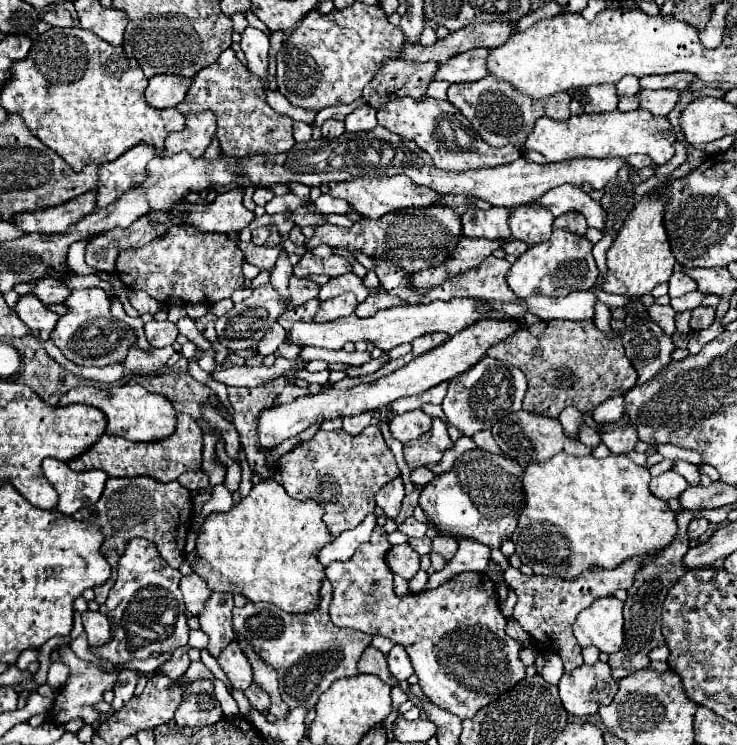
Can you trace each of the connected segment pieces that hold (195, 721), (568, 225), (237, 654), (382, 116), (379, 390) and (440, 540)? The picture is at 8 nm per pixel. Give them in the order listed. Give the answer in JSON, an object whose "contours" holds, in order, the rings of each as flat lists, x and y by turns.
{"contours":[[[193,681,185,689,183,701,175,713,175,721,181,727,203,727,223,719,223,711,213,693,211,681]],[[565,213,563,217,555,219,555,229,565,229,565,231,571,231,579,237,585,237,587,223,585,223,585,217,579,213]],[[233,641,219,657,219,665,225,671,227,679,231,681,233,689,245,691,251,683,253,683,253,673,251,673,251,665,247,661,247,657,243,655,243,651,239,649,237,641]],[[397,97,377,109,377,121,391,133,397,133,409,141,417,141,417,145,421,145,421,149,433,157,435,167,439,169,467,171,479,167,495,167,521,157,521,151,515,145,491,147,489,143,485,143,481,135,475,133,471,123,465,121,465,115,457,111,449,101,439,101,433,97]],[[485,319,485,321,479,321,477,325,469,325,469,329,457,333,457,337,449,337,437,349,431,349,429,353,423,353,421,357,415,357,405,367,401,367,395,373,391,373,387,377,381,377,373,383,361,383,361,385,355,385,349,391,339,391,339,389,333,387,325,393,299,397,291,403,267,409,259,417,259,445,271,449,271,447,277,447,281,441,299,435,301,431,305,431,307,427,311,427,317,421,365,413,365,411,377,409,381,405,389,405,399,397,409,397,409,395,423,393,425,389,431,389,433,385,439,385,441,381,451,381,459,373,471,369,473,363,481,361,491,345,495,345,497,341,503,341,505,337,511,337,515,331,517,331,517,325,509,325,509,321,489,321,489,319]],[[437,535,433,539,433,551,441,553,445,557,445,561,451,561,453,553,457,553,457,539,453,539,449,535]]]}

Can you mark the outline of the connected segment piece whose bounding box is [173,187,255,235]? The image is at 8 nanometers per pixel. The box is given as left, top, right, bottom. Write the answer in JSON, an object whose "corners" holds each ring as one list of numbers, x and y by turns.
{"corners":[[237,187,217,195,217,199,209,205,193,205,193,203,179,203,173,207,173,213,187,211,183,215,185,225,195,225,199,231,215,231,215,233,239,233,245,229,253,219,255,213,243,207,243,187]]}

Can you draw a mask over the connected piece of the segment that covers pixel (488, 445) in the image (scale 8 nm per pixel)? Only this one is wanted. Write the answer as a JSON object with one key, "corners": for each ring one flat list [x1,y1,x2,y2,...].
{"corners":[[484,429,475,433,472,439,479,449,493,454,505,455,494,441,491,429]]}

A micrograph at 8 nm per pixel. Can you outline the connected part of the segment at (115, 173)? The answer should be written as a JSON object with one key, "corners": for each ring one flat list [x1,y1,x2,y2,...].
{"corners":[[135,145,129,153,123,153,117,161,99,165,97,183,97,207,107,207,119,195,123,195,131,185,145,179,145,165,155,157,151,145]]}

